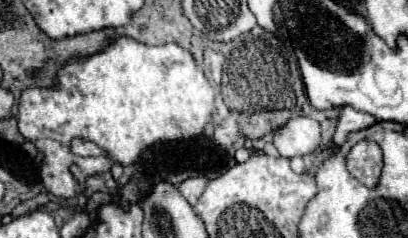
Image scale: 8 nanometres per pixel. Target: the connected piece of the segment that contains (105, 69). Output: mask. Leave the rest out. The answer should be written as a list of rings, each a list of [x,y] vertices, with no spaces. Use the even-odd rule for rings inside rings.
[[[119,38],[115,40],[105,52],[101,54],[95,54],[87,60],[73,60],[71,64],[67,64],[61,72],[59,72],[59,84],[57,88],[53,90],[43,90],[43,88],[29,88],[23,92],[21,100],[19,100],[19,132],[31,140],[31,144],[37,146],[37,150],[41,150],[45,154],[43,162],[41,162],[41,182],[45,186],[47,192],[59,196],[59,198],[71,198],[75,194],[79,194],[83,190],[83,178],[87,176],[93,176],[93,174],[103,174],[103,172],[109,172],[113,164],[121,164],[121,166],[129,166],[129,164],[135,164],[141,156],[143,150],[147,150],[149,146],[157,144],[157,142],[173,142],[173,140],[187,140],[187,138],[195,138],[199,136],[203,130],[205,130],[205,124],[213,118],[213,112],[215,112],[215,92],[213,92],[213,86],[209,84],[209,80],[205,78],[203,70],[197,66],[193,54],[179,46],[179,44],[163,44],[163,46],[147,46],[147,44],[141,44],[141,42],[135,42],[133,38]],[[73,138],[85,138],[85,140],[91,140],[95,142],[99,148],[103,148],[107,152],[107,156],[97,156],[97,158],[81,158],[81,156],[73,156],[71,150],[69,150],[69,142]],[[71,164],[77,164],[81,168],[81,178],[73,178],[69,166]]]

